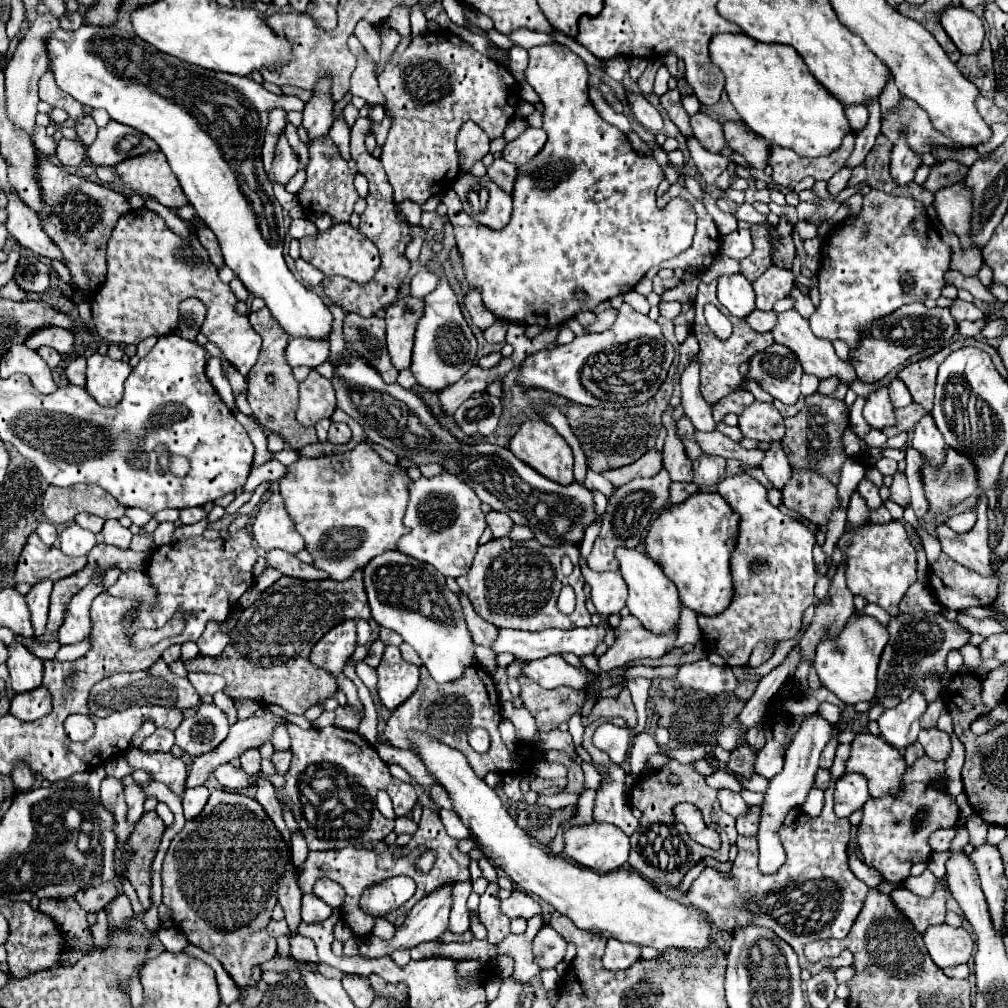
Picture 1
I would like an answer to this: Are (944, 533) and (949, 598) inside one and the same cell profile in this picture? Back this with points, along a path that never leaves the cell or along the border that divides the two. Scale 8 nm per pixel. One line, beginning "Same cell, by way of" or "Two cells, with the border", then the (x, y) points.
Two cells, with the border (942, 553), (946, 553), (952, 560), (980, 574), (995, 575)

